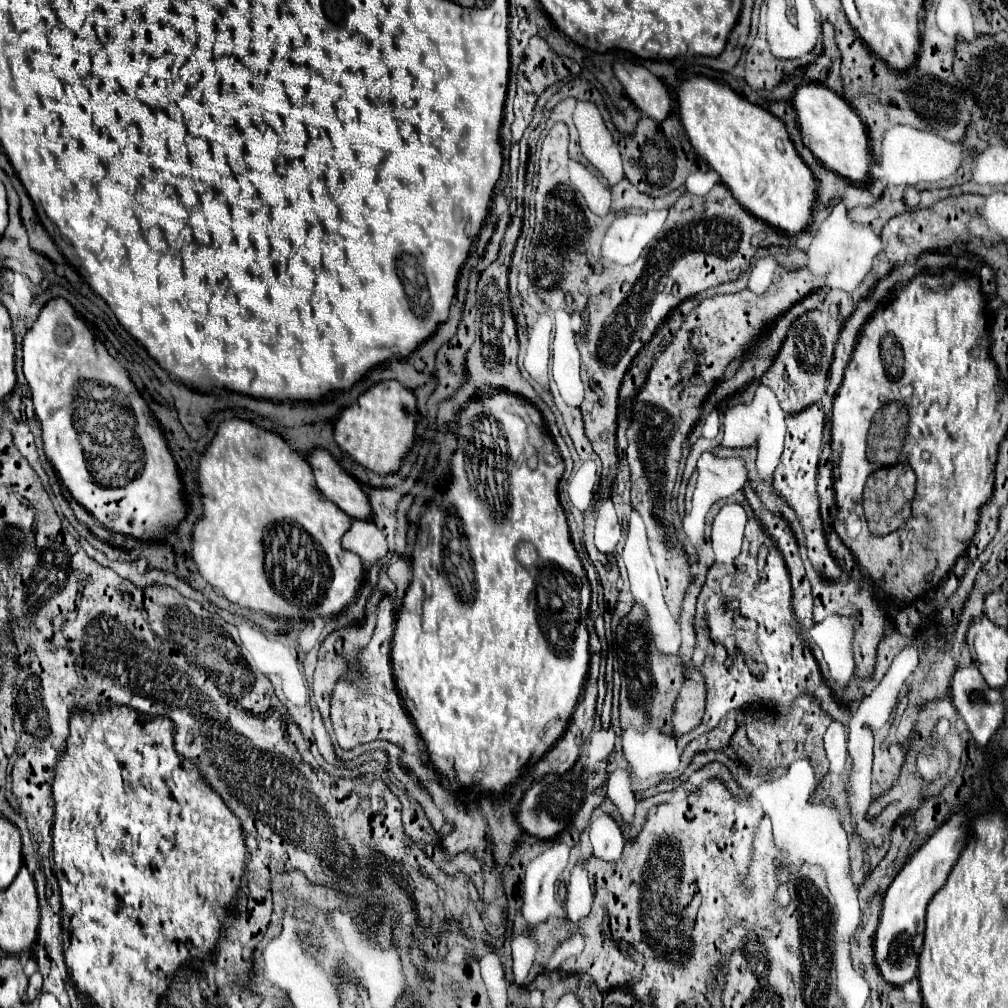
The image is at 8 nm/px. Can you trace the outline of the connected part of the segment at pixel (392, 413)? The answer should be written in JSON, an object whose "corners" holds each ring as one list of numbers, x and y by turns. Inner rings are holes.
{"corners":[[386,380,360,394,350,408,342,410,334,424,334,440,360,466,376,474,392,474,400,470,402,460,414,446,416,420,418,404,414,392,396,380]]}

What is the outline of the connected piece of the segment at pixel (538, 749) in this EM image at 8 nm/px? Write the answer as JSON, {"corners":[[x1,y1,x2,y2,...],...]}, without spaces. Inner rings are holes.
{"corners":[[494,390,492,396,482,398,482,410,478,410,478,412,474,412,474,416,470,416,468,428,472,428,472,418,478,418,478,416,492,416,500,424,500,428,504,430,504,438,508,440,508,458,510,458,512,468,508,470,506,456,498,458,498,466,502,466,502,468,496,468,492,464,492,456,476,456,476,438,474,436,472,436,472,440,466,440,466,444,464,444,466,456,454,454,454,458,452,458,452,486,442,494,444,502,440,502,442,510,446,510,444,520,440,516,440,508,436,508,436,502,432,502,426,508,426,514,420,520,420,532,416,538,414,560,412,560,412,574,414,576,412,576,412,584,406,590,404,606,396,618,396,632,394,632,394,644,392,644,392,672,394,672,394,682,398,688,398,694,402,696,404,706,420,732,420,738,424,740,430,762,438,770,438,774,446,776,448,766,452,764,454,780,460,788,480,786,480,792,486,792,490,796,500,796,504,792,504,788,516,784,516,780,520,776,524,776,526,770,530,766,534,766,556,744,556,740,564,734,564,730,570,722,570,716,572,716,574,706,578,702,580,690,582,690,586,674,588,674,588,664,590,664,588,630,586,630,586,616,588,616,588,604,590,604,590,584,586,578,586,570,584,570,584,566,572,546,566,514,558,502,556,488,558,488,558,480,562,478,562,472,564,472,564,462,560,458,560,452,556,452,556,444,550,440,550,436,544,430,544,422,542,422,540,412,530,402,526,402,514,394,508,396,508,392],[534,430,538,430,540,434,534,436],[530,456,538,456,538,468,534,468,534,470,528,468],[506,474,510,480,510,508,506,514,502,514,502,520,496,520,494,512,488,508,488,504,496,504,496,500,504,500,504,496,508,496,508,482,504,480],[480,498,484,498,488,504,480,504],[456,518,460,520,460,524,464,524,464,532,460,532,460,536,464,536,464,540,450,540,448,538,448,526,452,526,452,520,456,520],[520,540,530,540,536,546,536,550,540,552,540,564,536,564,532,568,522,568,518,564,516,544]]}

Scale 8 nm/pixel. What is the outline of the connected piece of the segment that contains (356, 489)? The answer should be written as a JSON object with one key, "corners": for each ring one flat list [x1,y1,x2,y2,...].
{"corners":[[314,450,308,456,308,462,314,470,316,484,320,492,342,508,354,520,368,518,368,494,362,486,340,468,340,464,326,450]]}

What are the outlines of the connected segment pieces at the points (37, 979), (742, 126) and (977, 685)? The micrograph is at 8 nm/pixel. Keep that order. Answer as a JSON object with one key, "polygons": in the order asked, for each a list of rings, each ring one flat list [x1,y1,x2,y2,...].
{"polygons":[[[36,972,36,974,34,974,34,976,30,976,30,980,28,980,28,990,26,990,28,1000,34,1000,34,998,38,996,40,988,42,988,42,976]],[[704,76,680,84,678,104,692,148,720,174,724,186,748,212,790,236,808,228,816,204,816,180,774,114]],[[976,664,958,668,954,672,952,678,952,700,956,710,960,712,960,716,964,718,964,722,968,724,968,730,972,734,972,738,980,744,986,746,990,742,990,738,996,734,996,730,1000,728,1002,720,1004,720,1004,698,1000,690,994,690,986,684,986,680,982,678,980,670,976,668]]]}

